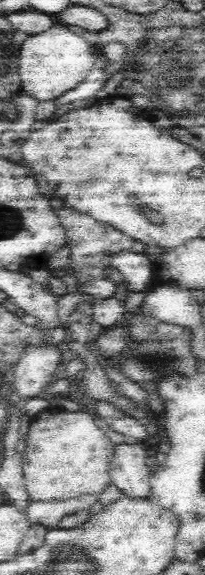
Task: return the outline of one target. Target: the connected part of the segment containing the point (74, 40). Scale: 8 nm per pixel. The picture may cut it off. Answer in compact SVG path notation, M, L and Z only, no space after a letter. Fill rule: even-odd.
M55 21L50 28L28 36L20 45L17 69L21 93L37 101L55 101L67 91L75 89L87 77L96 61L99 61L99 56L81 34L77 35L69 31L67 25Z

